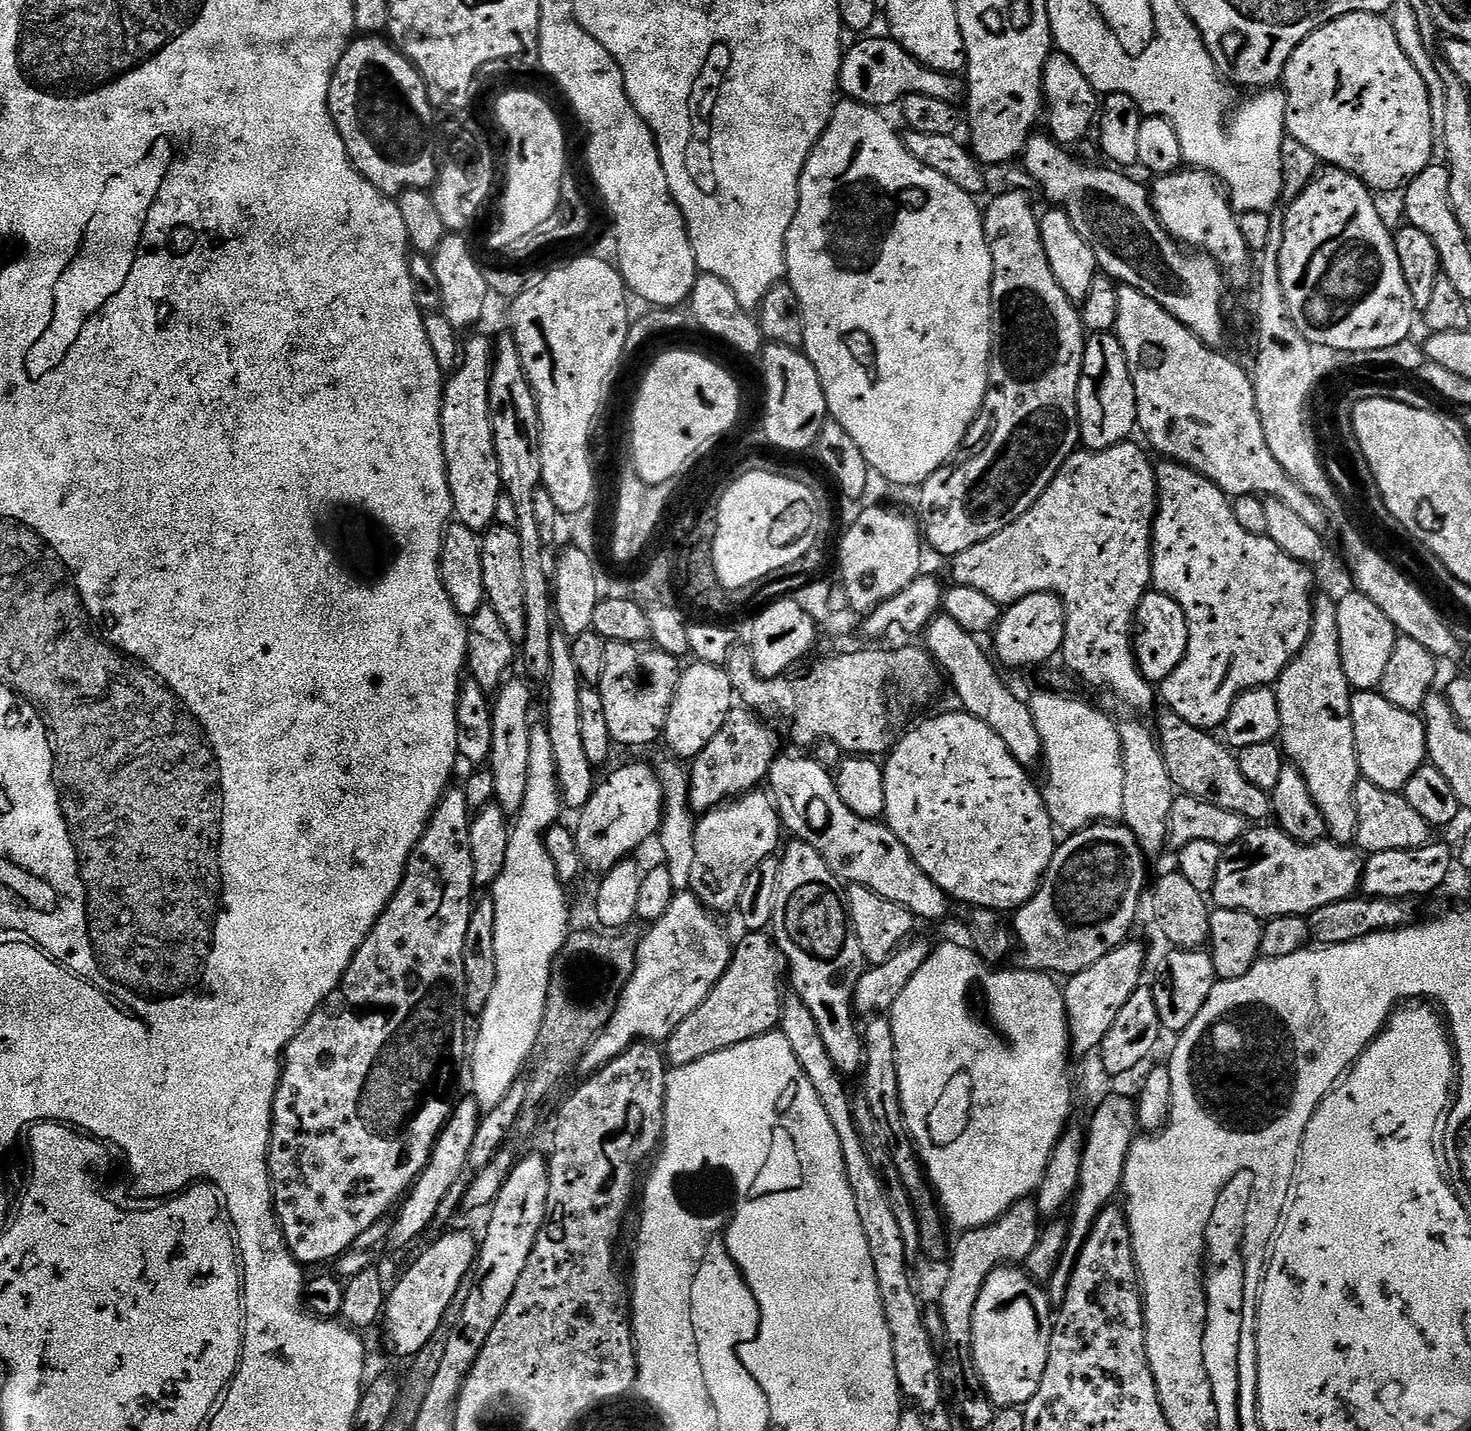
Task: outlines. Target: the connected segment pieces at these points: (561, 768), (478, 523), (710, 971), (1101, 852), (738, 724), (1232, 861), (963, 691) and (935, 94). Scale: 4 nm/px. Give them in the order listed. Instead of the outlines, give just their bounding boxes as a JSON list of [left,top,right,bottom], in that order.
[[546,638,594,810],[444,336,504,534],[582,890,734,1074],[1014,822,1148,978],[688,710,780,814],[1210,826,1364,922],[923,614,1044,770],[840,38,966,110]]

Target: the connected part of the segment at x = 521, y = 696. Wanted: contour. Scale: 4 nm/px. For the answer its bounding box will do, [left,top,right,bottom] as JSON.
[490,679,534,818]

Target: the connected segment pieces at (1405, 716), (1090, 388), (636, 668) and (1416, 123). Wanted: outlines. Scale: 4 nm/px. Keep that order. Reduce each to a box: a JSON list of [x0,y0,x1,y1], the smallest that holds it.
[[1352,691,1428,793],[1080,332,1138,452],[598,643,681,748],[1282,12,1438,193]]

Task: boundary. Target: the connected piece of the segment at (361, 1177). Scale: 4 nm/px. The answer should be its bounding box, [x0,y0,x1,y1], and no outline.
[268,790,478,1266]

